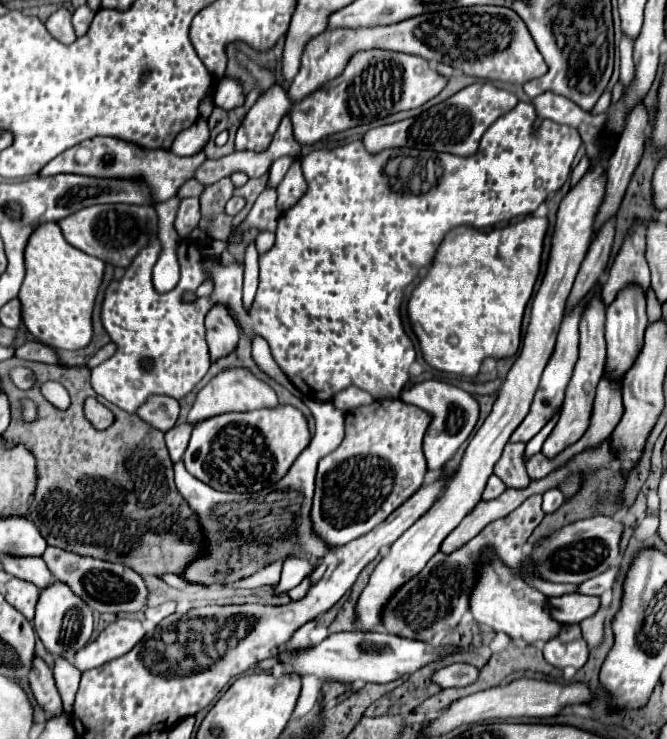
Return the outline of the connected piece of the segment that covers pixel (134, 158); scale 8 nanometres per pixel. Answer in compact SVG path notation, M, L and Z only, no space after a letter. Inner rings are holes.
M93 137L85 141L85 147L91 151L91 159L81 165L75 161L77 147L67 149L65 153L57 155L53 161L49 161L43 169L43 177L53 177L59 173L75 173L75 175L87 175L87 177L103 177L103 179L137 179L145 181L149 185L149 193L153 201L167 201L177 195L177 189L195 175L195 169L205 161L205 153L197 153L193 157L177 157L171 151L145 151L137 145L125 143L121 139L113 137Z

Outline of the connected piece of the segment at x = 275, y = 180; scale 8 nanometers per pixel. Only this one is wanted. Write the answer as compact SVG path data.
M285 156L277 159L269 169L269 178L267 186L275 187L279 185L279 181L283 179L283 175L287 173L287 169L291 167L291 163L295 161L295 157Z

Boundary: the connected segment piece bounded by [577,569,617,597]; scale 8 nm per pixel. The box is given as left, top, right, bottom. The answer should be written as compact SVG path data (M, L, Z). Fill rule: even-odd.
M617 569L605 571L605 573L601 573L601 575L593 577L593 579L587 579L585 583L581 583L577 587L577 593L581 593L581 595L597 595L599 597L601 593L605 593L605 591L609 591L613 587L615 577L617 577Z

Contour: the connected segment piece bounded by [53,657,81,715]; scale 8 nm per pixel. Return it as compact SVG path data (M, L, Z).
M55 657L53 675L55 675L55 683L57 683L57 689L59 689L59 695L63 699L63 709L67 711L67 715L71 715L73 701L75 701L75 693L79 689L81 671L75 669L69 661Z

